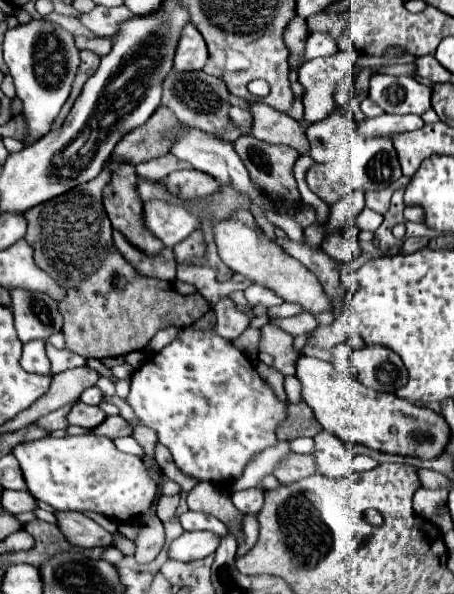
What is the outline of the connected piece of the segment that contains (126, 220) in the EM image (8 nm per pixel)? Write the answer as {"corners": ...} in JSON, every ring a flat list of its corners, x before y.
{"corners":[[107,162,105,168,111,170,111,180,103,188,103,206,105,206,105,212,107,212,113,228,117,228,139,250,143,250,147,254,157,254,159,250,163,250,163,242,157,240,151,232,147,232,147,226,143,224,143,202,137,194,135,166,133,164,109,164]]}

